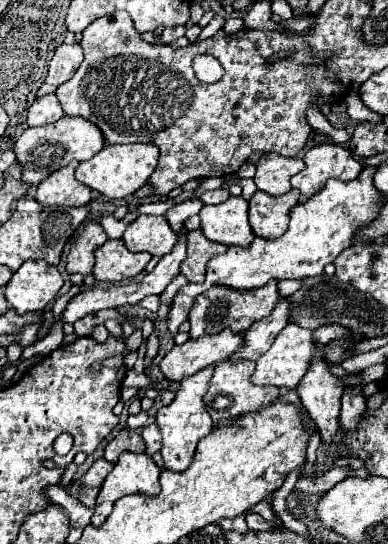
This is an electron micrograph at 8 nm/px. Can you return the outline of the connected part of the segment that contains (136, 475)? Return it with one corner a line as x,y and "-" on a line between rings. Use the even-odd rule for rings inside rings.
123,453
115,463
115,469
105,477
103,487
97,495
97,507
91,519
93,527
101,527
109,517
113,505
123,495
131,493
159,493
161,469
145,453

